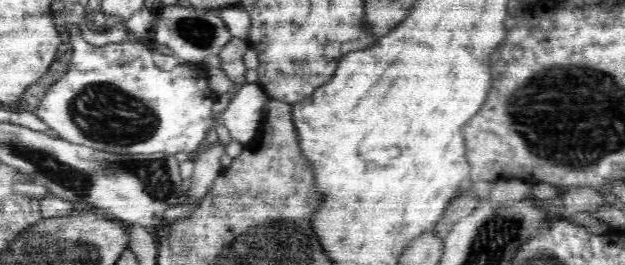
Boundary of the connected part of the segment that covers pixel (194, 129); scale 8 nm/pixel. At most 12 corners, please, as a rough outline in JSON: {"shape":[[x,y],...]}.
{"shape":[[135,39],[74,55],[36,117],[106,153],[192,156],[219,98]]}

